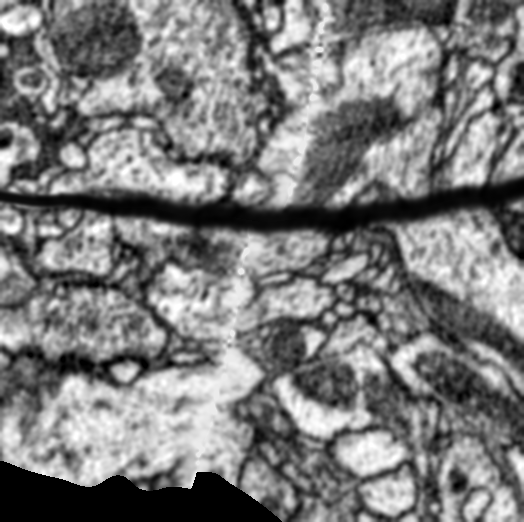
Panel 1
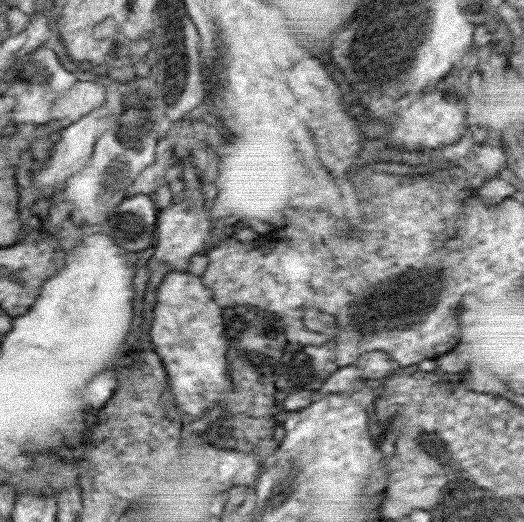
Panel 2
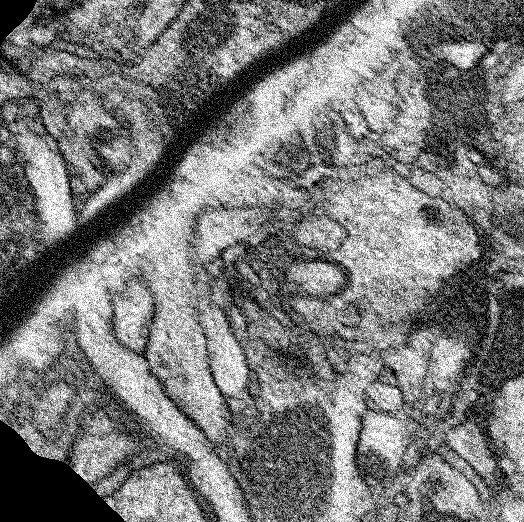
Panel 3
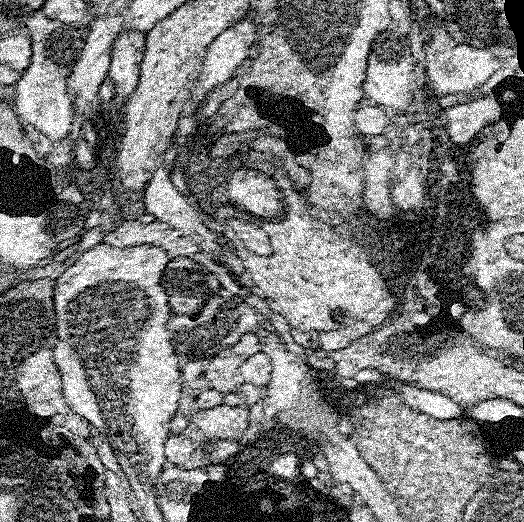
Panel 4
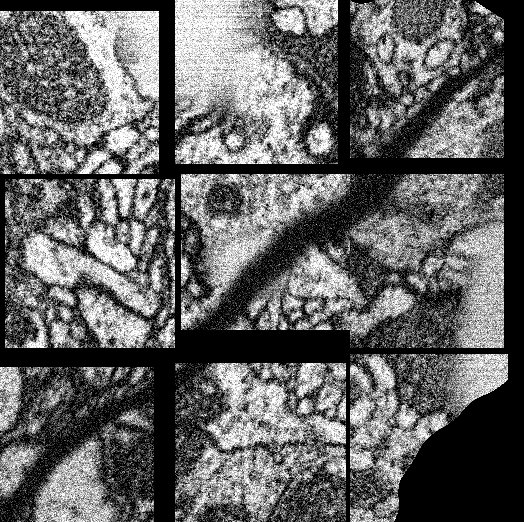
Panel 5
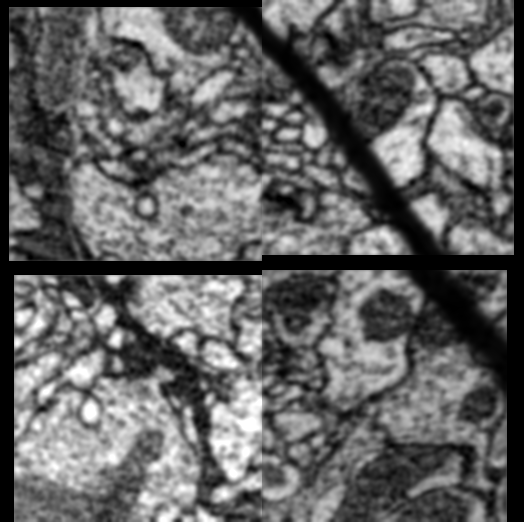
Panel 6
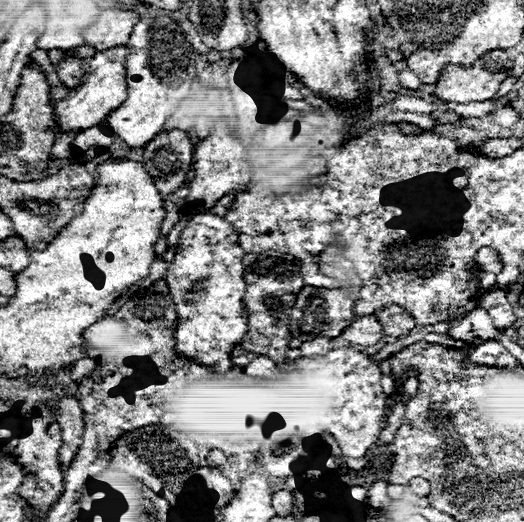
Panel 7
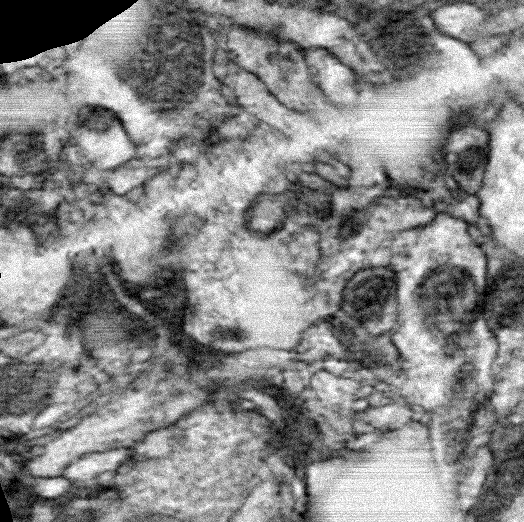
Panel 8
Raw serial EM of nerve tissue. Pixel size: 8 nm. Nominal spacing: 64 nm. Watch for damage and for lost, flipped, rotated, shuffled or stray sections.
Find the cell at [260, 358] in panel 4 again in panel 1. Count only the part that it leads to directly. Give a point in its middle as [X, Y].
[133, 187]

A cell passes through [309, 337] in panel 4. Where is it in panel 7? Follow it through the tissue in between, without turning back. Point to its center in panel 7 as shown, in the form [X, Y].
[323, 313]

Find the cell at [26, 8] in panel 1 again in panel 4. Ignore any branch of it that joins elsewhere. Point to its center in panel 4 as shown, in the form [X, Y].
[510, 521]

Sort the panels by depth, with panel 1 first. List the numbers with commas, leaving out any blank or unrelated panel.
1, 2, 7, 6, 5, 8, 3, 4

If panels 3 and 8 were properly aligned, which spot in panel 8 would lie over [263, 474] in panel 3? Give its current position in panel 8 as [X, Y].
[179, 34]

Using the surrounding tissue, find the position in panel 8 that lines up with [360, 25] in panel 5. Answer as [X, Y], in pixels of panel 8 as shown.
[54, 333]

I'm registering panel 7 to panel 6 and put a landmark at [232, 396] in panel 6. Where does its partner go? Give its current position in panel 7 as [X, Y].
[358, 369]

